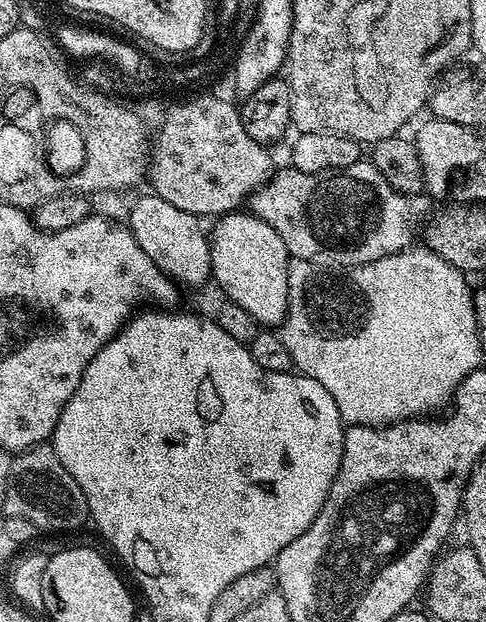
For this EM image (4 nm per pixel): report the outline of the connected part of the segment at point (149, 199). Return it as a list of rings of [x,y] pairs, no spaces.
[[[154,193],[141,195],[129,211],[127,226],[129,232],[139,241],[139,249],[155,261],[155,265],[178,284],[189,287],[201,287],[210,282],[213,266],[209,252],[207,231],[201,228],[202,220],[196,215],[177,209]]]

